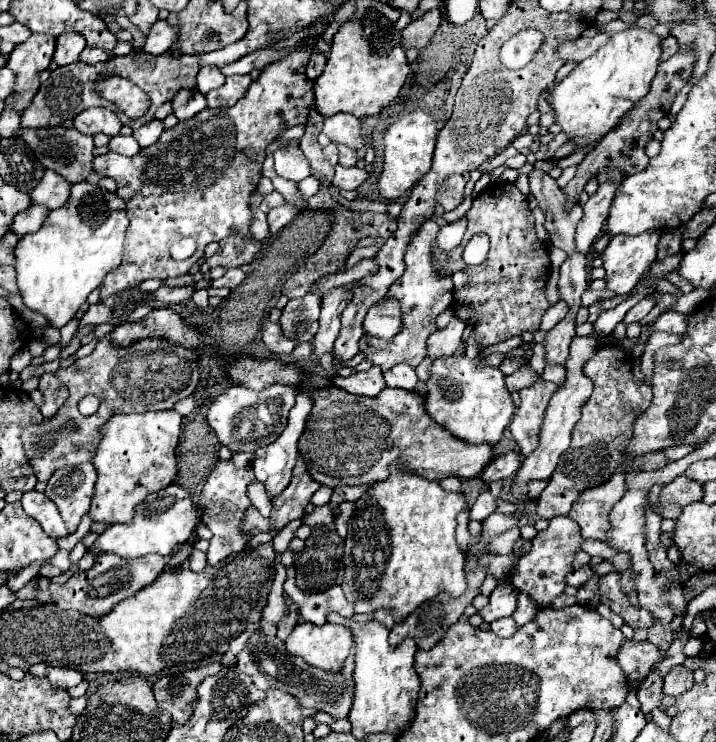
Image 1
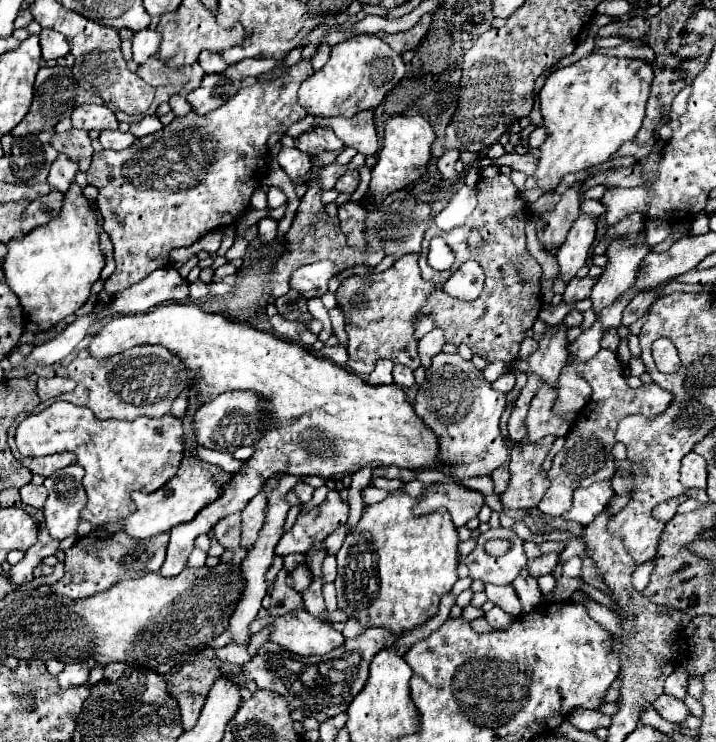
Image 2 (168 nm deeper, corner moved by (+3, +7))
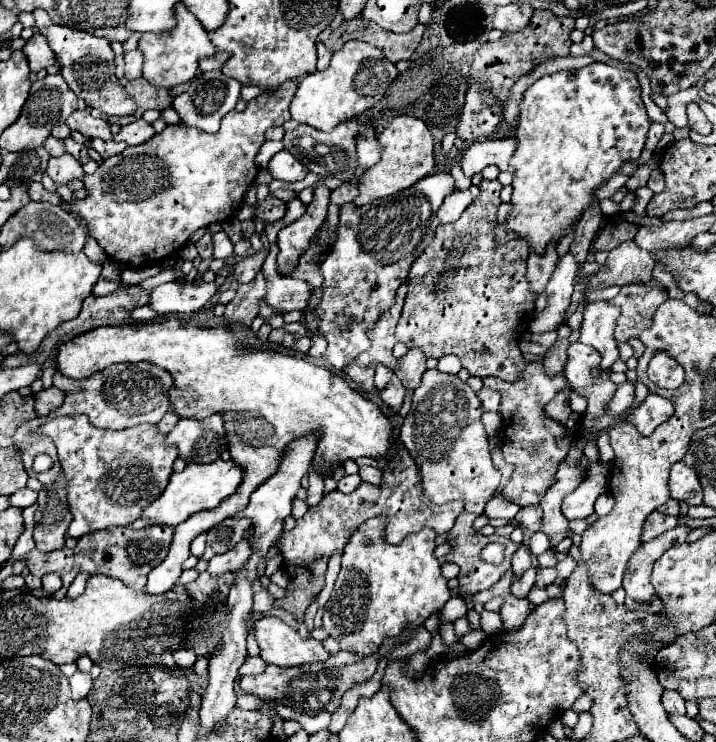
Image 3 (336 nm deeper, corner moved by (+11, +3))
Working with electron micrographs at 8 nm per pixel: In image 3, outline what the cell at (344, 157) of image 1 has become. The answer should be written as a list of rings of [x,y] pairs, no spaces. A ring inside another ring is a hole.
[[[319,185],[315,189],[315,197],[309,203],[307,211],[295,223],[279,231],[277,235],[277,245],[279,245],[277,271],[281,275],[289,275],[297,267],[299,257],[307,251],[313,235],[323,225],[327,217],[327,207],[329,207],[329,189]]]

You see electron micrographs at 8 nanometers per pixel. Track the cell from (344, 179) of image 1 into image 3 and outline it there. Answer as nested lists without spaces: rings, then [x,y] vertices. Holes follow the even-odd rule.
[[[343,183],[341,187],[337,187],[333,193],[331,193],[331,203],[335,205],[345,205],[349,201],[353,201],[357,197],[357,187],[351,185],[351,183]]]

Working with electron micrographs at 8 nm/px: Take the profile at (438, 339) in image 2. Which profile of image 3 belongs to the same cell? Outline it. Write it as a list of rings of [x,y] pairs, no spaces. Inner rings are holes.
[[[409,349],[403,357],[397,359],[397,369],[395,375],[401,377],[401,383],[405,389],[415,389],[421,381],[421,375],[427,371],[425,367],[427,357],[423,355],[421,349]]]

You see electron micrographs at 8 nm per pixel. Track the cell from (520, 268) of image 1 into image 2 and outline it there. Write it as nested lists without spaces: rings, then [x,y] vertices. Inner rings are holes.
[[[497,175],[493,179],[479,179],[477,183],[477,207],[469,217],[469,227],[479,227],[483,231],[485,247],[481,251],[467,251],[463,249],[463,227],[443,233],[443,239],[455,253],[455,263],[449,271],[435,271],[427,265],[427,249],[429,241],[423,241],[419,267],[421,275],[427,281],[435,281],[443,285],[455,269],[465,263],[467,259],[477,261],[485,271],[485,289],[473,301],[461,301],[447,293],[433,293],[429,301],[423,305],[421,313],[433,313],[435,325],[445,329],[445,337],[453,345],[469,345],[473,353],[483,355],[489,363],[505,361],[511,363],[519,351],[523,341],[523,333],[533,327],[539,311],[541,311],[541,293],[539,293],[539,279],[541,279],[541,265],[535,257],[529,255],[525,245],[525,227],[527,227],[527,203],[521,199],[517,187],[507,175]]]

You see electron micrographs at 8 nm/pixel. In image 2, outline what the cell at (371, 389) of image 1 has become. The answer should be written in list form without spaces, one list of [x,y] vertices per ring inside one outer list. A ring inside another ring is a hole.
[[[381,359],[381,361],[377,361],[375,369],[365,377],[365,381],[369,385],[387,385],[387,383],[393,383],[391,371],[393,371],[393,361]]]

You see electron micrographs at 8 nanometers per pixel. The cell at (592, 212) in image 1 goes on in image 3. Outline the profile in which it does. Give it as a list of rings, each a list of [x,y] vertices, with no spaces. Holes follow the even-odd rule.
[[[571,253],[559,259],[555,273],[549,279],[549,285],[545,289],[547,293],[547,307],[543,313],[533,317],[529,323],[531,333],[543,333],[543,331],[557,331],[561,323],[565,323],[567,309],[571,305],[571,293],[573,293],[573,281],[577,275],[577,263]]]

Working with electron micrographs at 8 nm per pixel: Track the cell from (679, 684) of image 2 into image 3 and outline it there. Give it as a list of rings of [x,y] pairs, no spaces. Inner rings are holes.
[[[663,691],[663,707],[669,715],[685,715],[685,701],[677,691]]]

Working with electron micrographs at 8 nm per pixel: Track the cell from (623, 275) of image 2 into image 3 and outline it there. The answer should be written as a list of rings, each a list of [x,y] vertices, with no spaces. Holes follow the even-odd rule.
[[[597,301],[597,303],[585,305],[585,319],[581,325],[581,339],[579,341],[585,345],[591,345],[601,355],[597,375],[601,371],[609,371],[611,365],[619,359],[617,341],[613,337],[615,321],[619,317],[617,309],[619,307],[609,305],[607,301]]]

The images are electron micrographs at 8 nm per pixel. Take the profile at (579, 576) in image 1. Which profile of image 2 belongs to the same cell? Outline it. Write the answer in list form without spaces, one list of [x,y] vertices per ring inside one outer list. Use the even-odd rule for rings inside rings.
[[[571,541],[571,543],[565,547],[565,551],[561,553],[561,563],[565,563],[567,559],[571,559],[571,557],[575,557],[575,555],[581,555],[583,551],[585,551],[583,541]]]

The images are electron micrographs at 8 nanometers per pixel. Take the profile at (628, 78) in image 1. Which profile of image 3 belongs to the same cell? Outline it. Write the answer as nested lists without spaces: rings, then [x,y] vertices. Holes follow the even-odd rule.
[[[593,61],[585,69],[557,71],[541,77],[523,93],[519,107],[521,117],[515,129],[517,149],[511,155],[511,163],[515,167],[511,183],[513,199],[505,229],[527,241],[529,251],[545,253],[551,243],[559,243],[573,231],[575,223],[583,217],[583,209],[593,205],[595,189],[617,175],[625,163],[633,163],[641,157],[651,121],[641,101],[637,75],[599,61]]]

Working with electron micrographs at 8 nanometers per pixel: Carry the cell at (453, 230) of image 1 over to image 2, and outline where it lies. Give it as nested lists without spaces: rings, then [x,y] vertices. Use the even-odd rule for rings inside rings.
[[[461,187],[453,199],[449,201],[449,205],[435,217],[435,223],[441,231],[451,231],[459,225],[465,223],[465,219],[471,215],[471,211],[475,209],[477,199],[475,199],[475,189],[473,187]]]

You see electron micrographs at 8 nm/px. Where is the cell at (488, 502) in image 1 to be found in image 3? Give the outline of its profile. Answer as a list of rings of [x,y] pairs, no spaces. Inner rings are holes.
[[[399,445],[399,451],[393,455],[393,459],[383,469],[383,479],[379,485],[361,483],[353,493],[345,495],[341,491],[327,493],[319,505],[309,507],[309,511],[297,519],[295,529],[285,531],[281,535],[281,555],[283,555],[283,567],[289,575],[289,585],[285,589],[285,597],[277,599],[277,607],[293,613],[299,621],[303,621],[303,615],[307,607],[313,603],[317,593],[325,585],[325,573],[327,573],[327,561],[333,553],[343,553],[343,547],[349,543],[351,535],[359,529],[359,525],[371,517],[387,517],[385,525],[385,541],[397,545],[403,541],[407,533],[421,531],[423,527],[433,529],[437,535],[447,533],[457,515],[463,509],[461,501],[453,501],[447,505],[433,505],[423,497],[421,479],[417,473],[417,465],[411,459],[409,451]]]

